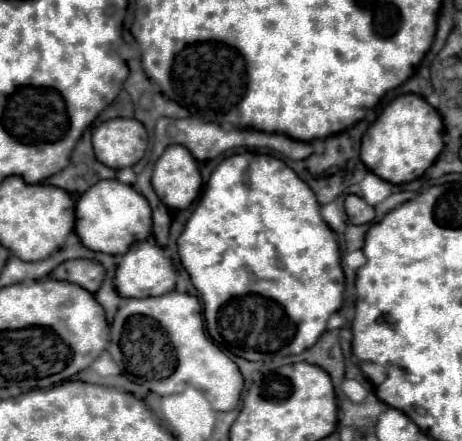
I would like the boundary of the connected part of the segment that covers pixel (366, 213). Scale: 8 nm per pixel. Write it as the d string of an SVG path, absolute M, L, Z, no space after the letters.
M348 194L344 200L344 208L348 214L350 224L370 224L374 220L374 208L368 206L360 196Z

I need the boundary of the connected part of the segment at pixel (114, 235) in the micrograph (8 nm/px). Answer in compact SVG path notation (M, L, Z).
M100 180L90 186L76 202L76 234L82 244L94 252L126 254L134 242L146 240L152 232L150 206L146 198L130 184L118 180Z

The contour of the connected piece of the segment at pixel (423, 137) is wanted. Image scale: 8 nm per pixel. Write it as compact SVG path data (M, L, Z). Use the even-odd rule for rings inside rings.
M404 94L388 104L380 118L366 130L360 141L360 158L370 172L392 184L412 182L420 178L442 152L444 140L440 132L444 132L440 114L422 96Z

